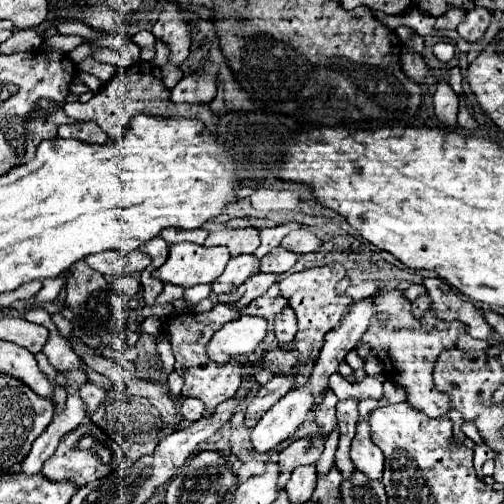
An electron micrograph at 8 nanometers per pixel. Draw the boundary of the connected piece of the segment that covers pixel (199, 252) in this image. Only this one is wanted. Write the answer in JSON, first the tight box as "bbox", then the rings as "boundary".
{"bbox":[153,243,231,289],"boundary":[[[177,243],[169,247],[167,261],[153,275],[187,289],[197,283],[213,283],[223,273],[229,259],[231,255],[225,247]]]}

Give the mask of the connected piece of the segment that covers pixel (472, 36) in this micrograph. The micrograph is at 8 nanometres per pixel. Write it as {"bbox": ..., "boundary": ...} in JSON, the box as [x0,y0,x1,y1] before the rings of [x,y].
{"bbox":[457,7,493,41],"boundary":[[[475,7],[475,9],[467,11],[467,17],[465,17],[465,21],[457,27],[457,31],[459,31],[459,35],[461,35],[463,39],[467,39],[467,41],[477,41],[477,39],[483,37],[485,29],[489,27],[491,17],[493,17],[493,13],[491,13],[489,9],[485,9],[485,7]]]}

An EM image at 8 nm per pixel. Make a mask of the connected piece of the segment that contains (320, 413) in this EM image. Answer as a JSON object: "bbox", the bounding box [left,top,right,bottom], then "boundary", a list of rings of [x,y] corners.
{"bbox":[309,389,337,435],"boundary":[[[331,389],[325,391],[323,395],[323,403],[315,405],[311,411],[309,411],[309,419],[311,421],[317,421],[321,427],[323,427],[323,433],[329,435],[335,427],[337,427],[337,417],[335,417],[335,405],[337,405],[337,397]]]}

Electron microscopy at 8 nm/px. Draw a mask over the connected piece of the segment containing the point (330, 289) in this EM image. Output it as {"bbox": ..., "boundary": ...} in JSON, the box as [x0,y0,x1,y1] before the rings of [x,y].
{"bbox":[261,263,353,377],"boundary":[[[335,263],[335,265],[325,265],[325,267],[315,267],[309,271],[301,271],[301,273],[289,273],[279,281],[279,289],[281,295],[289,301],[289,305],[293,307],[297,319],[299,319],[299,331],[295,335],[293,345],[289,345],[289,349],[271,349],[263,355],[261,363],[263,367],[271,369],[273,373],[285,373],[285,369],[301,369],[299,377],[309,377],[313,363],[317,361],[317,353],[321,351],[323,345],[323,335],[327,331],[331,331],[333,327],[339,325],[339,321],[343,319],[343,315],[347,313],[349,303],[353,303],[347,295],[337,295],[335,293],[335,285],[345,277],[345,269],[343,265]]]}

